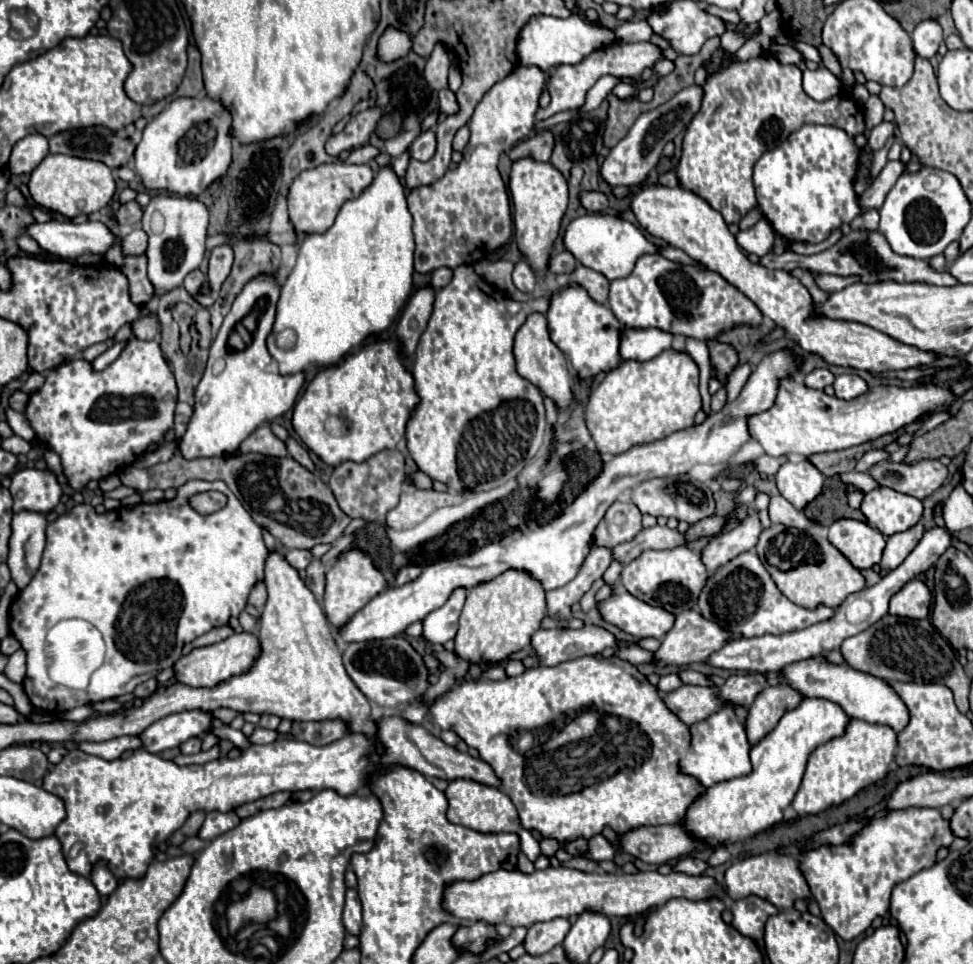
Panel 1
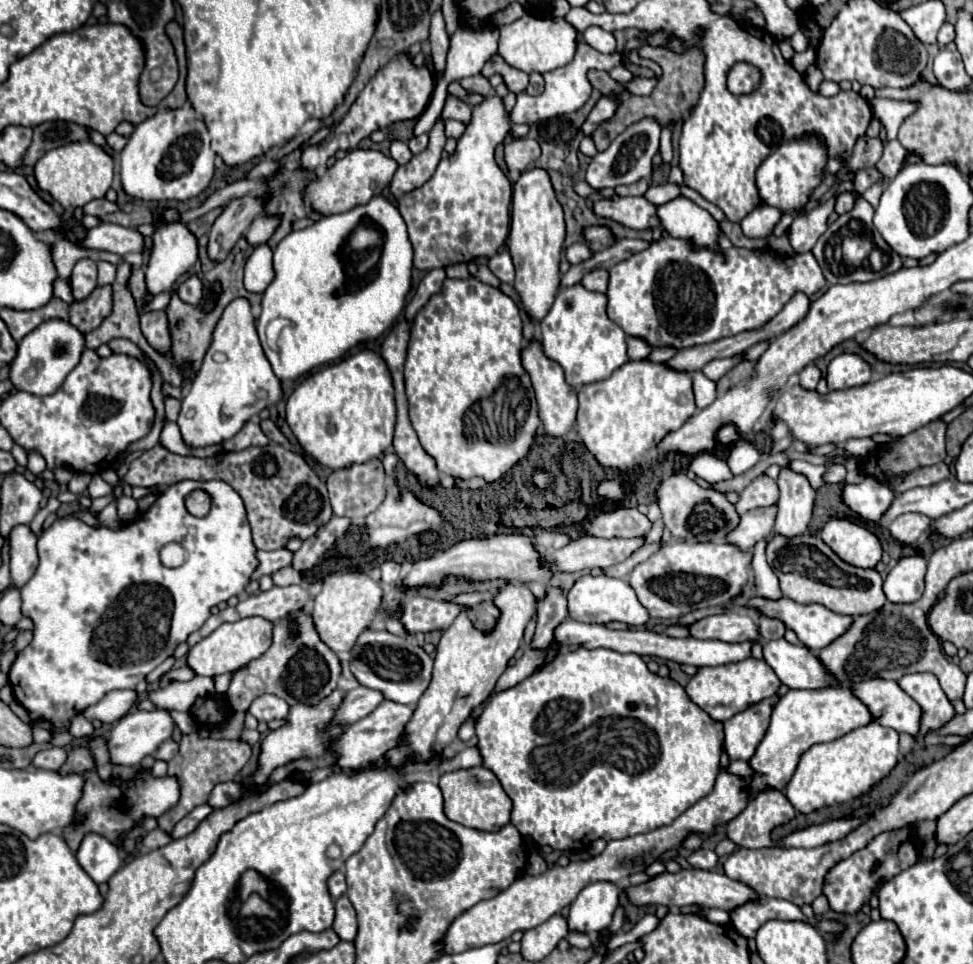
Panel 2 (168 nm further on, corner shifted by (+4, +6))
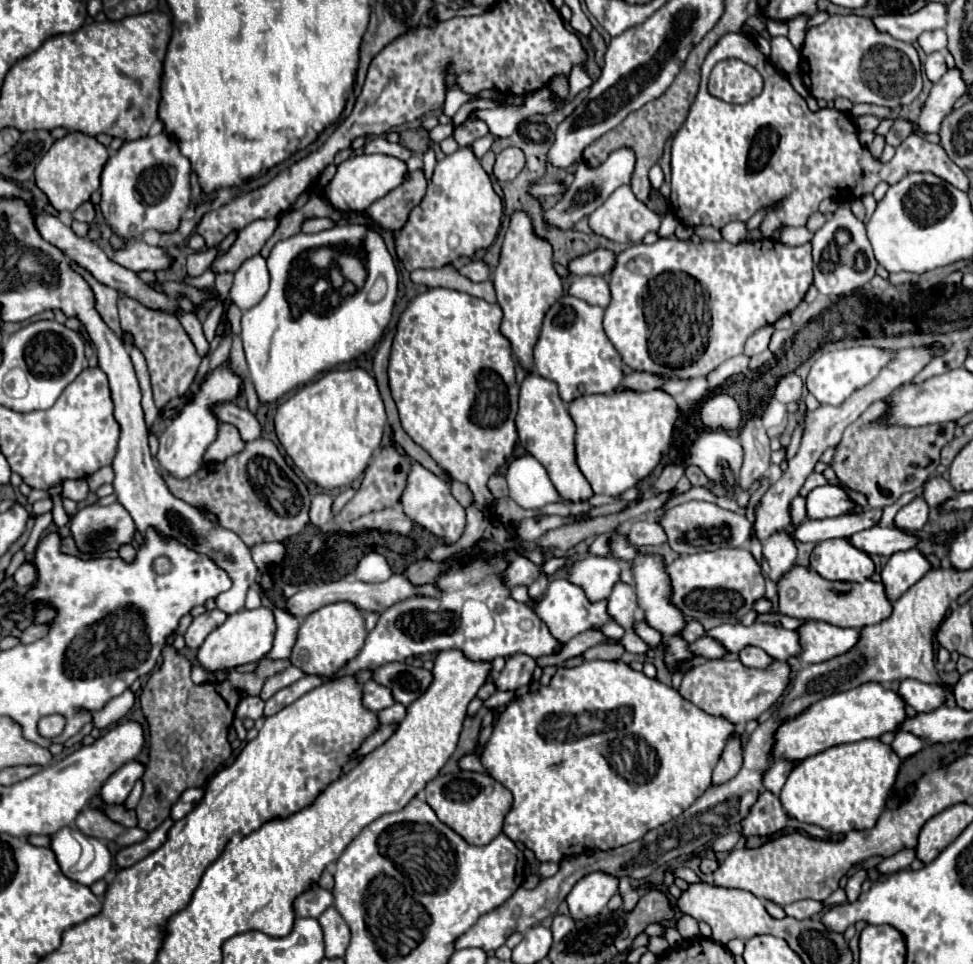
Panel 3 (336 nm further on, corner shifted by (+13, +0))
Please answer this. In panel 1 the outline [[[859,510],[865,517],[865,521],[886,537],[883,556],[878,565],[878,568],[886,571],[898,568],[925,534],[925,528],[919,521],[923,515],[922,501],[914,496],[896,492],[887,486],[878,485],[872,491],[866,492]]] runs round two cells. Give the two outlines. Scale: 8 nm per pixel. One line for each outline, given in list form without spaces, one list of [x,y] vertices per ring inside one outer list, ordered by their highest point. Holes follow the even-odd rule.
[[[881,485],[865,493],[859,510],[865,521],[885,537],[909,530],[923,515],[920,499]]]
[[[918,521],[918,523],[912,526],[912,528],[909,528],[909,530],[897,532],[892,534],[892,536],[886,537],[886,545],[878,568],[885,569],[886,571],[898,568],[898,566],[906,560],[908,554],[916,548],[922,536],[924,536],[925,528],[922,525],[923,524]]]

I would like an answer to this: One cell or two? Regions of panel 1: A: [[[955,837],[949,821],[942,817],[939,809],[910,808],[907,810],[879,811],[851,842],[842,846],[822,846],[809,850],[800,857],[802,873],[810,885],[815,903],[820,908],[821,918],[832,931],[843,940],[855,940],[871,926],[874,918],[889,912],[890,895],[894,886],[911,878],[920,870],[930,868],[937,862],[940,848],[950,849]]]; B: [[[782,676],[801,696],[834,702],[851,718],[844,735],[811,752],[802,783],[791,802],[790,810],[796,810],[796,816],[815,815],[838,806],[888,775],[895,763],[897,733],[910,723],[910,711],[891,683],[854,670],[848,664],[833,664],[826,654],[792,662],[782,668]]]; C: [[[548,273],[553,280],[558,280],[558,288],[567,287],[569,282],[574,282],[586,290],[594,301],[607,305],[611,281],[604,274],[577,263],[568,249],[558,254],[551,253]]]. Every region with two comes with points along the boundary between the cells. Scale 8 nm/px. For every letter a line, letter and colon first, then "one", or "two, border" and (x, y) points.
A: one
B: two, border (851, 719), (856, 717), (869, 723), (888, 725), (896, 733)
C: two, border (577, 263), (570, 273), (560, 273), (553, 277)

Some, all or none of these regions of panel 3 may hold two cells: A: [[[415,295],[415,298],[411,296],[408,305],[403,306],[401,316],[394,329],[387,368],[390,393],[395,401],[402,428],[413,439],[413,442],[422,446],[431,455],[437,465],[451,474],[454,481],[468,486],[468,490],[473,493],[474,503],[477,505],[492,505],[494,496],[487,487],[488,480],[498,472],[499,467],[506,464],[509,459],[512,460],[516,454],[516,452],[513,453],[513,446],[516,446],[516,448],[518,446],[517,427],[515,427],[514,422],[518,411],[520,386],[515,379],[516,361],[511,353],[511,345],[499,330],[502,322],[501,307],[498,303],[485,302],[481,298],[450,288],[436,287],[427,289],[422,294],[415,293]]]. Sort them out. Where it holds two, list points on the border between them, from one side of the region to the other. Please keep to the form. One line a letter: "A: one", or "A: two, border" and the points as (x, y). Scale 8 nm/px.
A: one

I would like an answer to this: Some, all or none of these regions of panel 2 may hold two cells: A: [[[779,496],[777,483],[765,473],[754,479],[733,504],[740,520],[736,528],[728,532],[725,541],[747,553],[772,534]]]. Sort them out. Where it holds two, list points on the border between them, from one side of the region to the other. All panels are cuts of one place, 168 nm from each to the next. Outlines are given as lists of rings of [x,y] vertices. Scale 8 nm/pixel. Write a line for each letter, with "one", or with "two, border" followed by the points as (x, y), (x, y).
A: two, border (776, 507), (754, 507), (739, 516)

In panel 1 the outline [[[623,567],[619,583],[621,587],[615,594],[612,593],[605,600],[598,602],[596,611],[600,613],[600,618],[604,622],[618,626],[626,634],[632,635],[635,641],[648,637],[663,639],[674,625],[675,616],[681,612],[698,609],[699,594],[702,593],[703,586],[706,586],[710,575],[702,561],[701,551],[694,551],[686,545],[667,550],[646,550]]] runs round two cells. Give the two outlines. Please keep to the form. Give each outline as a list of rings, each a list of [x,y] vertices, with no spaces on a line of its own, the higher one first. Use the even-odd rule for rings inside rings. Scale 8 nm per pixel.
[[[686,545],[667,550],[646,550],[623,567],[619,584],[625,591],[650,606],[663,608],[674,616],[698,609],[699,594],[710,575],[702,561],[701,551],[694,551]]]
[[[622,587],[598,602],[596,611],[604,622],[618,626],[632,635],[635,641],[648,637],[661,640],[675,622],[674,614],[642,602]]]

